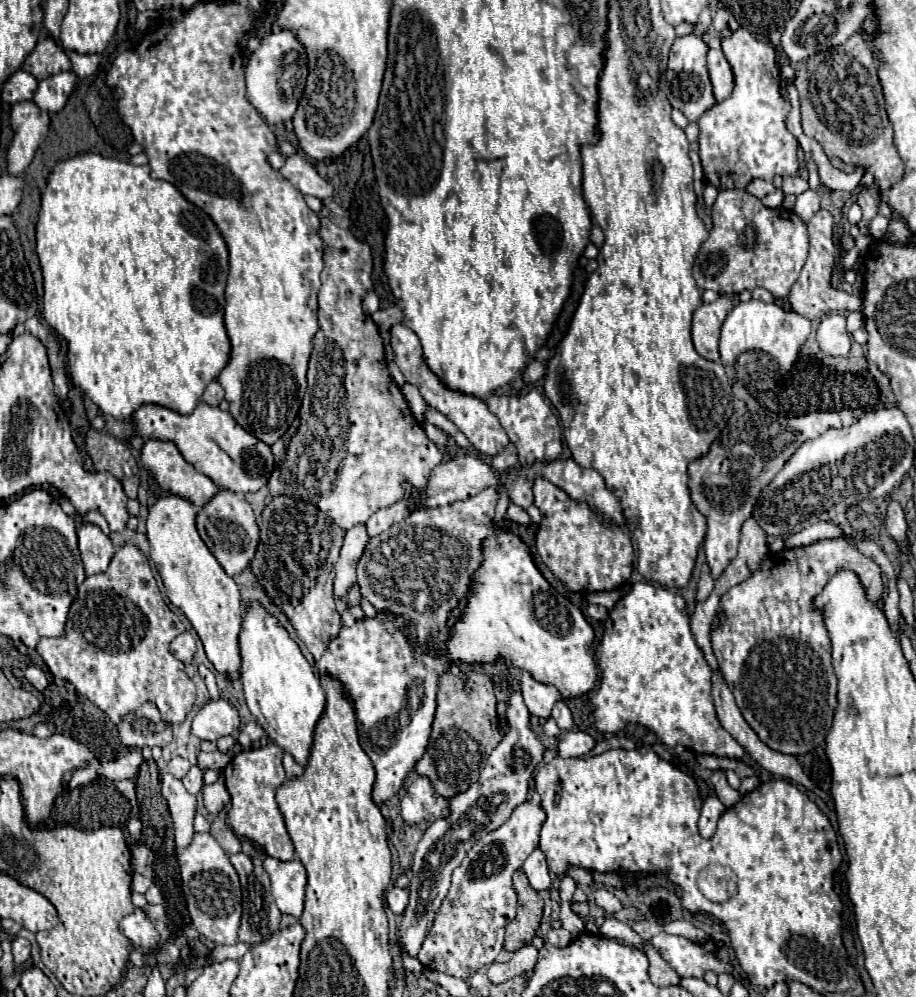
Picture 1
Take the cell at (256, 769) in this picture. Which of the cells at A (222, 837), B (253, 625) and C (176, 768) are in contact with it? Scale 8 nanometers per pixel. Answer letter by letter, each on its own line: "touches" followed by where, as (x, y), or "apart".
A: touches (231, 827)
B: touches (277, 746)
C: apart

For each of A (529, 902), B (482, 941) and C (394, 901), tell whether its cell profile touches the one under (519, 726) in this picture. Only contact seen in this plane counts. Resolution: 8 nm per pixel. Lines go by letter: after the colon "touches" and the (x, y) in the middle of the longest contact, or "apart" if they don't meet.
A: apart
B: touches (459, 865)
C: touches (408, 901)

